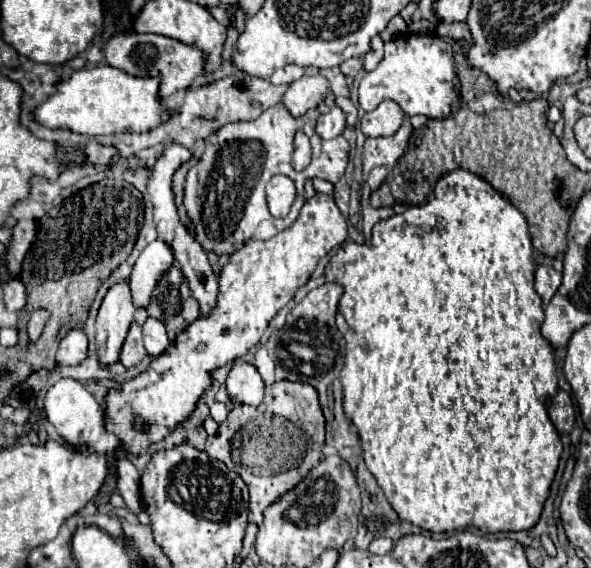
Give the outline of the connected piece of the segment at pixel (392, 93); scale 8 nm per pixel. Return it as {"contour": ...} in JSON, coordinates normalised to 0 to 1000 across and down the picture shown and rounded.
{"contour":[[[685,62],[679,69],[665,69],[651,76],[651,100],[635,125],[618,129],[607,146],[607,185],[618,195],[631,195],[645,178],[665,174],[679,185],[689,202],[719,202],[733,210],[750,210],[763,199],[763,185],[773,174],[773,129],[766,107],[766,83],[746,72],[739,62]]]}

